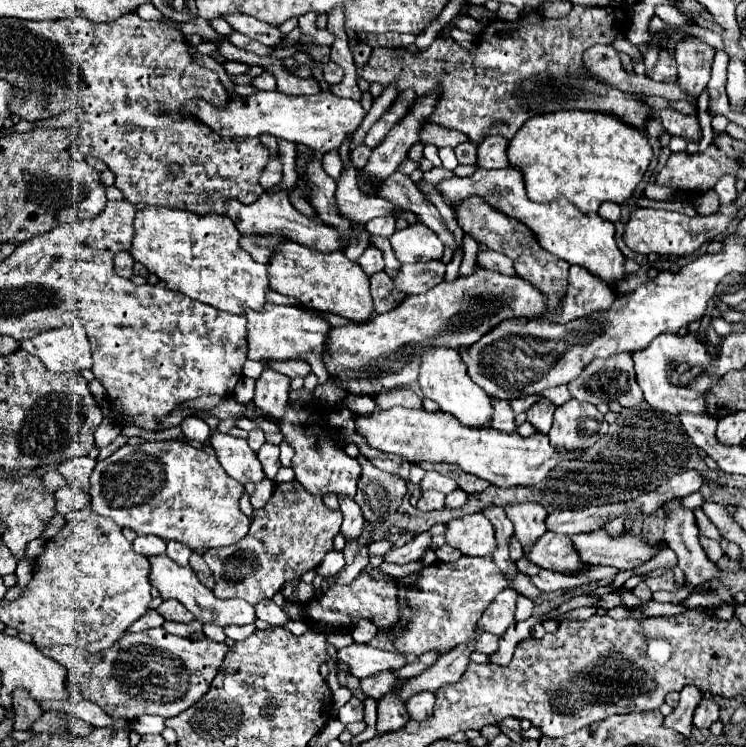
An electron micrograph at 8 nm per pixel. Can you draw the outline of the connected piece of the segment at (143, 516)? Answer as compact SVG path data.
M145 441L145 443L141 443L141 445L125 445L125 447L117 449L113 455L109 455L107 459L97 461L97 465L95 465L95 469L93 469L93 475L91 475L91 507L93 507L95 513L117 521L121 527L131 527L137 535L157 535L157 537L161 537L161 539L165 539L165 541L175 539L175 541L185 543L185 545L191 547L191 549L229 547L229 545L239 543L239 541L247 535L247 531L249 531L249 527L247 527L247 525L249 525L249 519L247 519L247 515L243 515L241 509L239 509L239 497L241 497L243 491L245 491L243 485L237 485L237 481L233 481L233 479L221 469L221 465L219 465L219 461L217 461L215 455L209 455L209 453L205 453L203 449L197 449L197 447L193 447L193 445L189 445L189 443L181 443L181 441Z

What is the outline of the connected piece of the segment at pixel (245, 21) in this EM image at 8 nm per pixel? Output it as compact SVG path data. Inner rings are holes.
M231 13L231 15L225 15L225 21L233 27L233 31L237 33L243 33L263 45L277 45L279 39L281 39L281 33L277 27L269 25L269 23L263 23L263 21L257 21L249 15L241 15L241 13Z

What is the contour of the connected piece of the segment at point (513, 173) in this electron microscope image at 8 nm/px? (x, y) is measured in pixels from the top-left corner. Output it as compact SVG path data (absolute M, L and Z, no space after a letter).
M505 167L505 169L477 169L469 177L451 177L443 179L437 185L437 191L441 197L451 205L457 207L461 205L467 197L479 195L487 205L493 205L493 209L505 213L507 217L513 217L527 225L537 243L547 249L549 253L565 259L571 265L581 265L589 269L589 273L601 277L605 283L613 283L621 279L623 273L623 263L625 257L617 249L615 243L615 227L611 221L599 217L599 215L583 215L579 213L573 205L569 205L565 199L559 201L549 201L549 203L533 203L529 201L523 185L523 177L517 169Z

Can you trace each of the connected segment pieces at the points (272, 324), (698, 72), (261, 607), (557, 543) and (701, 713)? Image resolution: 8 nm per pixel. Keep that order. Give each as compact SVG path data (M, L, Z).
M267 303L261 311L245 313L245 319L247 319L247 359L285 361L285 359L301 357L311 365L311 371L317 375L319 385L323 385L329 379L321 355L325 351L325 335L329 335L331 325L323 317L315 315L309 309Z
M687 35L685 39L679 39L675 43L675 61L679 69L677 83L695 99L699 99L709 83L713 57L715 49L707 45L701 37Z
M271 599L269 601L259 601L255 605L255 611L257 611L257 617L273 627L283 627L287 621L289 621L289 615L279 607L275 605Z
M547 531L531 549L529 561L533 561L541 569L549 569L553 573L577 575L583 569L581 557L573 547L573 541L565 535L557 535Z
M703 699L693 713L693 725L697 729L707 729L711 723L715 723L719 719L719 711L721 711L721 707L717 701Z

